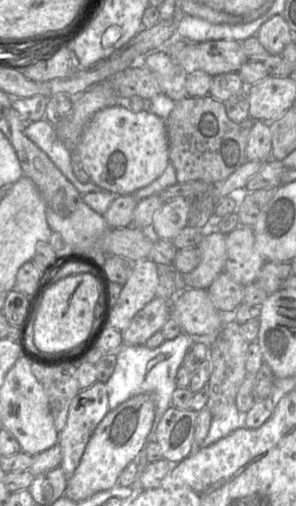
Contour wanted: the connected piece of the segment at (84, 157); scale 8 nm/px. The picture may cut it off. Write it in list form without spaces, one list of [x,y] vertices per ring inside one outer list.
[[[121,105],[96,112],[75,145],[85,171],[97,186],[114,195],[127,196],[159,178],[168,164],[168,135],[163,119],[146,112],[132,112]]]

